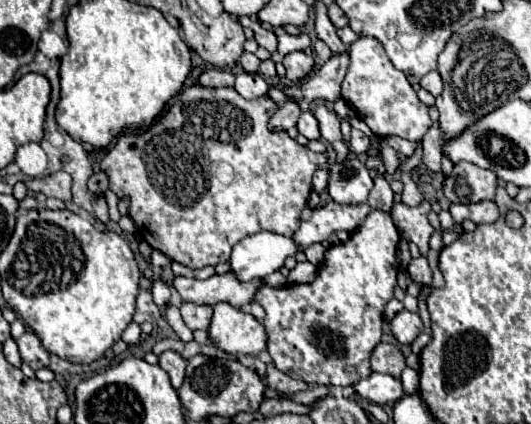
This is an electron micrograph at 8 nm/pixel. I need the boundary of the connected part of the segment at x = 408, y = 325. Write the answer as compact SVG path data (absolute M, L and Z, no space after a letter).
M405 309L391 321L391 331L399 343L413 343L415 337L423 331L423 321L417 313Z

